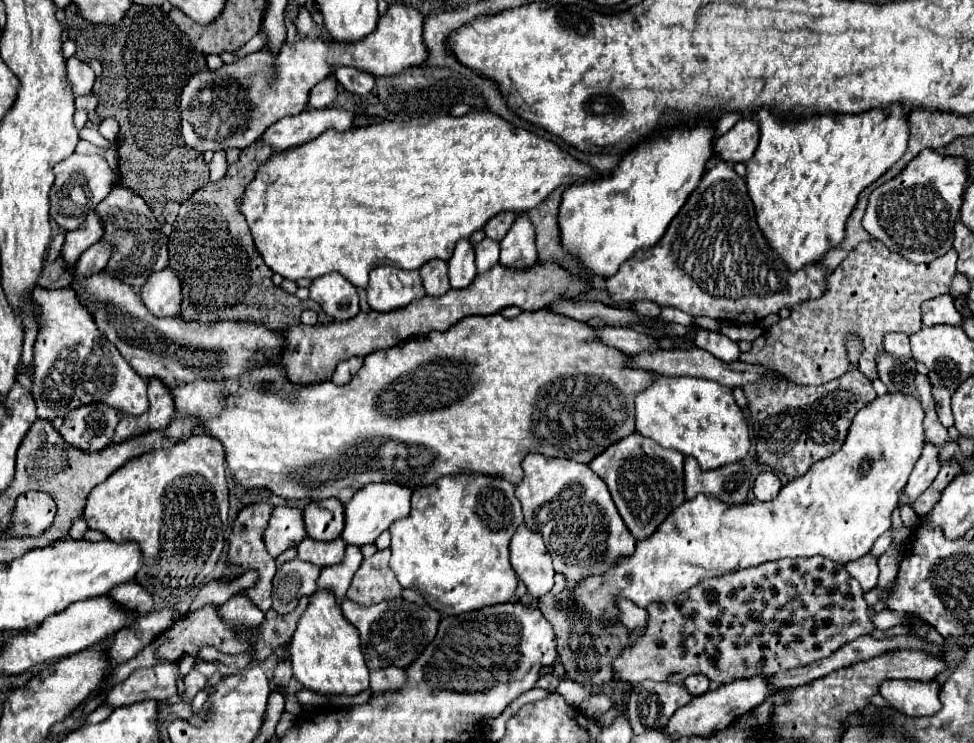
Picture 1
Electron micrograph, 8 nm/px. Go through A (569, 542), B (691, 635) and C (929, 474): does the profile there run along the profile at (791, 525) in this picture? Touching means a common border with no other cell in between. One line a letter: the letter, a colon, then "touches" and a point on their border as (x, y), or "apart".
A: touches (605, 568)
B: touches (743, 568)
C: touches (912, 469)

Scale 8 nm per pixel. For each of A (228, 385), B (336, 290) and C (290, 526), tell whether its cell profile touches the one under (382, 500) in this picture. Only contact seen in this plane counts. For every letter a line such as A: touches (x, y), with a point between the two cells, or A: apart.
A: touches (381, 482)
B: apart
C: apart

